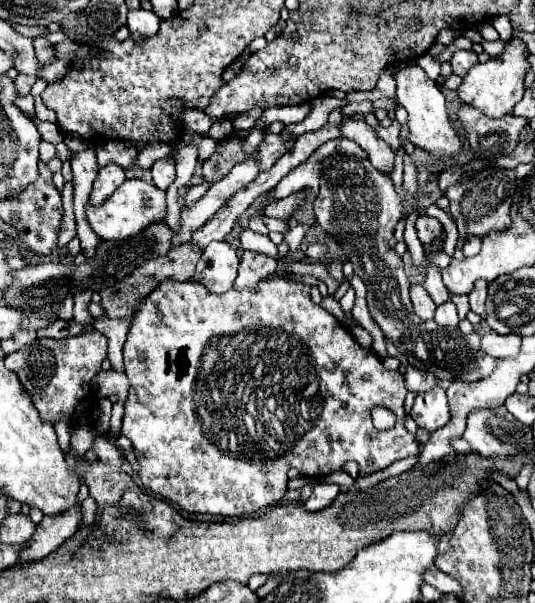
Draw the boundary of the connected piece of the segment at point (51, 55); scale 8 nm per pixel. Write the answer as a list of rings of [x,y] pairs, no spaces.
[[[44,37],[34,39],[34,49],[36,49],[36,59],[40,61],[40,65],[48,65],[48,61],[56,59],[54,45],[48,39],[44,39]]]

